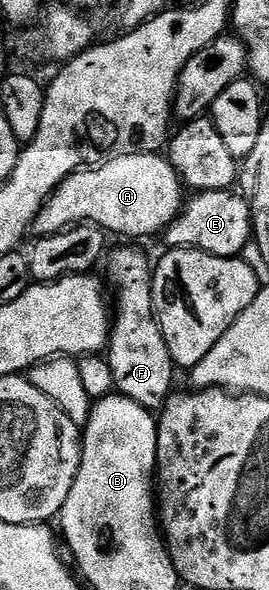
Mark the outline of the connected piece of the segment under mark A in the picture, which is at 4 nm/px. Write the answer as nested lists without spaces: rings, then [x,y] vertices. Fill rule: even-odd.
[[[126,152],[109,159],[114,160],[109,160],[98,168],[86,167],[80,172],[72,172],[50,194],[33,218],[31,232],[34,237],[53,236],[56,232],[63,232],[79,224],[96,224],[98,228],[105,229],[106,233],[113,235],[114,232],[117,236],[153,236],[156,232],[157,235],[164,233],[183,207],[183,185],[173,165],[164,155],[156,152]]]

